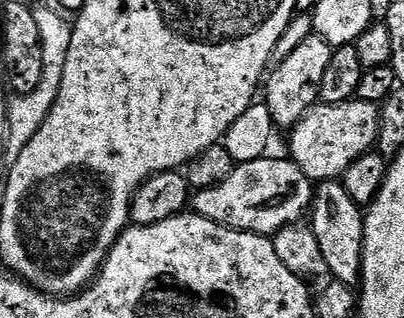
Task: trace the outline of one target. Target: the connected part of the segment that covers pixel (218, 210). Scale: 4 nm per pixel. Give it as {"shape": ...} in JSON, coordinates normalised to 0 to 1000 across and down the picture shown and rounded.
{"shape":[[[653,497],[584,516],[577,547],[567,547],[557,572],[525,591],[490,594],[468,632],[480,676],[505,679],[540,704],[554,704],[562,717],[582,717],[589,730],[639,730],[646,742],[666,745],[678,745],[681,733],[693,730],[705,711],[743,701],[762,676],[770,626],[780,619],[775,572],[730,519],[728,503],[718,497],[671,500]]]}

